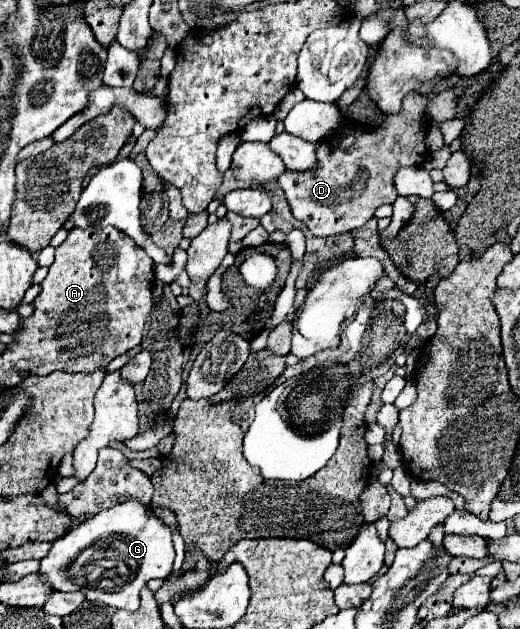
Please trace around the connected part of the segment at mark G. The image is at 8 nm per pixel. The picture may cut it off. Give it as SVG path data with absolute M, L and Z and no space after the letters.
M126 501L96 513L94 517L82 521L78 527L72 527L64 537L52 541L52 547L44 559L40 559L38 575L46 577L44 583L54 591L82 591L88 601L98 601L114 609L136 611L140 605L140 589L150 579L166 579L174 565L174 545L172 531L162 519L158 519L150 507L144 507L136 501Z

